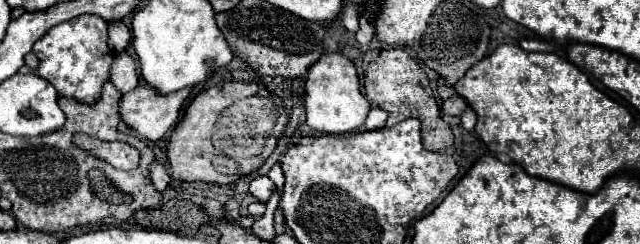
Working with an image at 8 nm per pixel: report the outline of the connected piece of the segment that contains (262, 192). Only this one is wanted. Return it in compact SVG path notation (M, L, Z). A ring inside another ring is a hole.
M256 176L250 182L250 194L260 202L268 202L268 198L272 196L274 190L276 190L276 186L268 176Z

